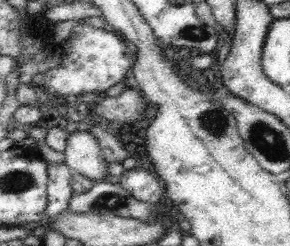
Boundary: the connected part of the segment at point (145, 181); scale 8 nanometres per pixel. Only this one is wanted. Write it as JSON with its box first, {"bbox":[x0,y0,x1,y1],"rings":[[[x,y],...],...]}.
{"bbox":[119,168,165,204],"rings":[[[145,168],[126,170],[119,178],[120,186],[127,190],[133,197],[148,204],[157,204],[164,200],[165,191],[162,183]]]}

